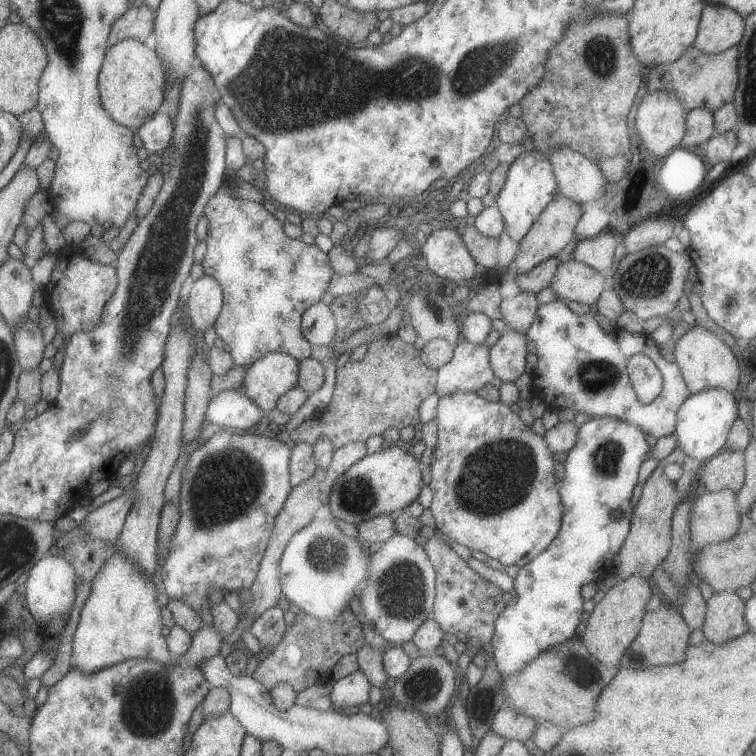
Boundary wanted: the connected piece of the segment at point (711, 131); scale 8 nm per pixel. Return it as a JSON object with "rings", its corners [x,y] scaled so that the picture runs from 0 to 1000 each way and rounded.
{"rings":[[[921,143],[909,148],[907,177],[901,194],[927,198],[930,192],[947,179],[947,164],[942,146]]]}

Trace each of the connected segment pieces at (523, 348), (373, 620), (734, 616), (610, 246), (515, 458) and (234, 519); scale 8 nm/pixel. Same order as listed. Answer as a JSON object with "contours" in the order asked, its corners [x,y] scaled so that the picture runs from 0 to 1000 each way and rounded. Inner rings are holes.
{"contours":[[[[671,433],[648,462],[648,481],[656,499],[665,505],[681,505],[696,493],[698,444]]],[[[524,705],[492,733],[489,762],[472,796],[472,808],[492,825],[497,837],[513,849],[532,853],[545,847],[550,833],[574,815],[577,754],[561,724],[548,713]]],[[[974,783],[944,784],[934,799],[937,807],[929,836],[942,852],[958,852],[992,833],[992,828],[984,820],[987,799]]],[[[806,300],[799,307],[763,317],[759,328],[759,341],[788,356],[791,360],[803,361],[812,344],[812,331],[820,319],[821,312]]],[[[603,519],[603,521],[585,524],[578,538],[579,585],[574,593],[574,607],[570,612],[570,638],[567,644],[573,651],[570,676],[577,689],[577,698],[585,704],[589,713],[601,714],[601,717],[620,725],[622,729],[632,728],[632,730],[659,741],[667,749],[683,746],[683,749],[689,750],[709,738],[709,734],[720,730],[733,712],[737,710],[746,683],[746,667],[743,667],[741,659],[741,643],[738,643],[738,634],[734,627],[735,601],[725,593],[720,577],[709,574],[701,563],[694,562],[688,553],[687,545],[679,544],[676,538],[675,534],[667,534],[664,529],[646,532],[646,529],[635,526],[631,519]]],[[[283,567],[283,570],[272,577],[272,582],[267,590],[250,601],[247,614],[241,622],[237,661],[238,688],[235,689],[235,698],[233,698],[233,704],[230,704],[225,720],[222,720],[222,735],[220,735],[217,746],[214,746],[214,769],[217,770],[218,782],[222,783],[224,791],[241,794],[243,799],[249,799],[254,807],[259,807],[262,811],[270,804],[272,798],[276,796],[278,800],[280,799],[275,791],[275,783],[278,780],[315,783],[316,780],[332,778],[336,767],[339,767],[344,745],[354,722],[364,694],[364,685],[368,683],[370,675],[373,675],[381,655],[388,647],[384,638],[385,593],[378,586],[360,578],[321,573],[321,570],[308,570],[304,567]]]]}

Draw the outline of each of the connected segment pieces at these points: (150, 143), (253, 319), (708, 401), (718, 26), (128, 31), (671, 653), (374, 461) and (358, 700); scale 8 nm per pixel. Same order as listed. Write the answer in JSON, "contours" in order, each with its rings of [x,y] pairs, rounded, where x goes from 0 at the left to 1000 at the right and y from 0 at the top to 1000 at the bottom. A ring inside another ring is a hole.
{"contours":[[[[209,147],[206,153],[193,159],[181,173],[190,196],[198,204],[206,204],[225,193],[230,177],[230,161],[228,161],[225,151]]],[[[295,238],[294,246],[280,257],[270,275],[276,308],[271,317],[272,339],[266,351],[271,362],[283,368],[295,384],[295,403],[284,426],[286,442],[304,458],[303,467],[312,483],[333,481],[356,466],[381,468],[393,478],[405,475],[411,471],[414,456],[399,442],[399,415],[423,401],[437,378],[443,361],[437,341],[415,323],[407,324],[398,315],[381,315],[373,294],[347,269],[317,262],[303,246],[304,242]]],[[[937,513],[913,522],[899,536],[890,573],[897,577],[897,590],[905,601],[933,612],[959,594],[963,574],[976,552],[976,529],[971,519],[960,519],[958,513]]],[[[935,4],[930,11],[917,61],[934,71],[952,71],[981,53],[985,25],[958,7]]],[[[193,7],[184,11],[173,9],[169,16],[156,25],[148,34],[143,48],[143,61],[148,63],[165,50],[176,50],[192,56],[193,50],[204,40],[206,16],[198,13]]],[[[878,795],[872,804],[857,808],[852,813],[849,831],[847,831],[841,847],[833,852],[831,860],[823,868],[819,881],[829,885],[853,885],[905,876],[913,837],[914,833],[901,810]]],[[[511,590],[504,597],[478,606],[463,616],[439,640],[433,667],[442,687],[463,693],[478,690],[505,680],[519,680],[538,671],[554,656],[562,643],[558,635],[558,612],[545,598],[534,598],[526,590]]],[[[479,888],[466,889],[439,903],[438,927],[447,940],[467,942],[488,931],[489,901]]]]}

